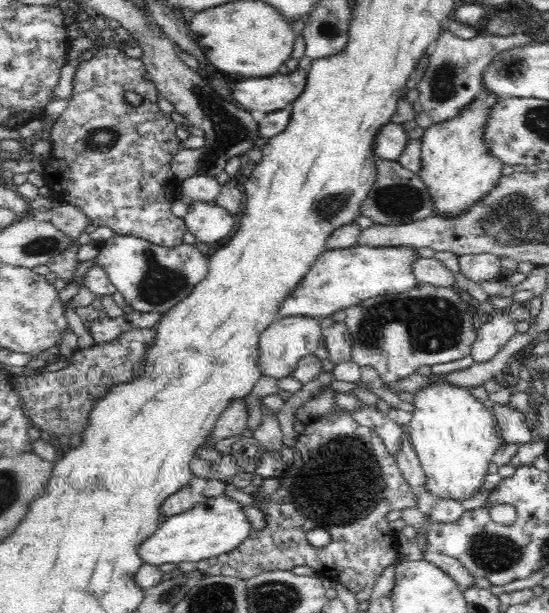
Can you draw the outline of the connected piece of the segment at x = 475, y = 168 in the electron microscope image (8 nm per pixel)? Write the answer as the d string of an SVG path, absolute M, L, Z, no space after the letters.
M482 86L465 109L461 109L449 121L431 125L421 137L421 169L417 174L431 194L435 215L455 217L457 213L485 197L502 176L504 163L493 157L485 146L488 113L498 99L497 95Z

